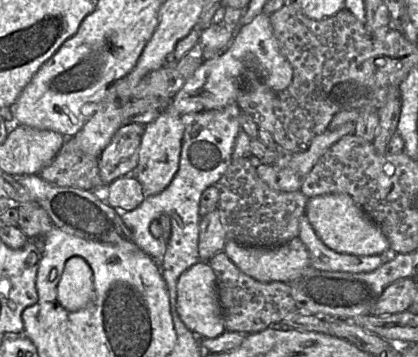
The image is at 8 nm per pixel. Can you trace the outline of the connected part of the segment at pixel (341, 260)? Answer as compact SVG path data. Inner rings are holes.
M305 215L300 218L299 238L309 253L310 266L321 271L372 272L386 263L392 254L391 251L368 256L338 253L322 242Z

